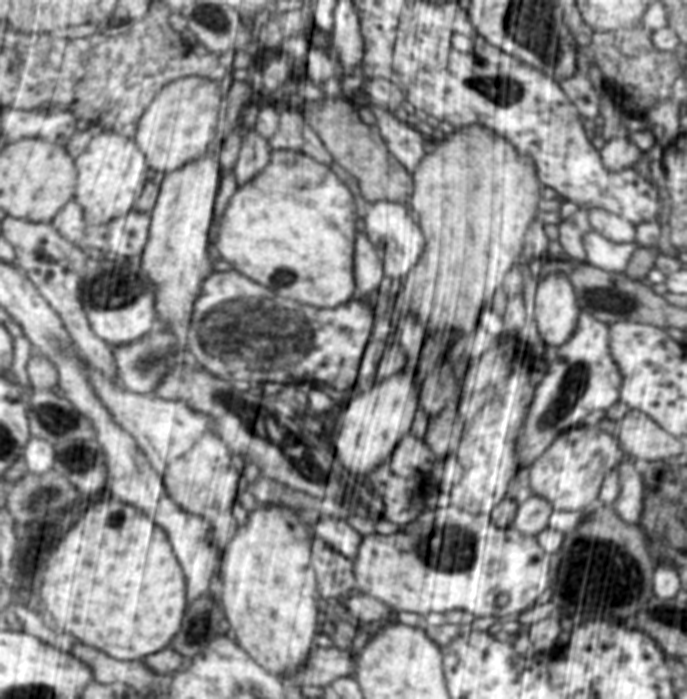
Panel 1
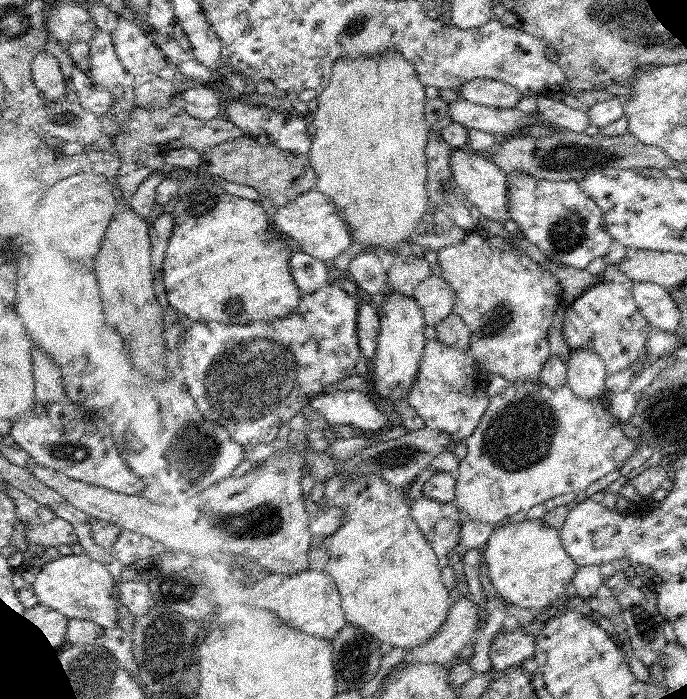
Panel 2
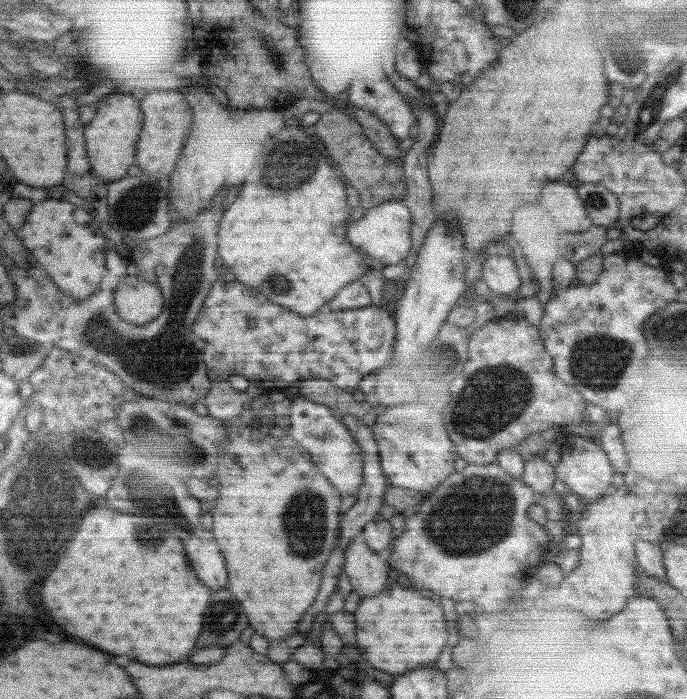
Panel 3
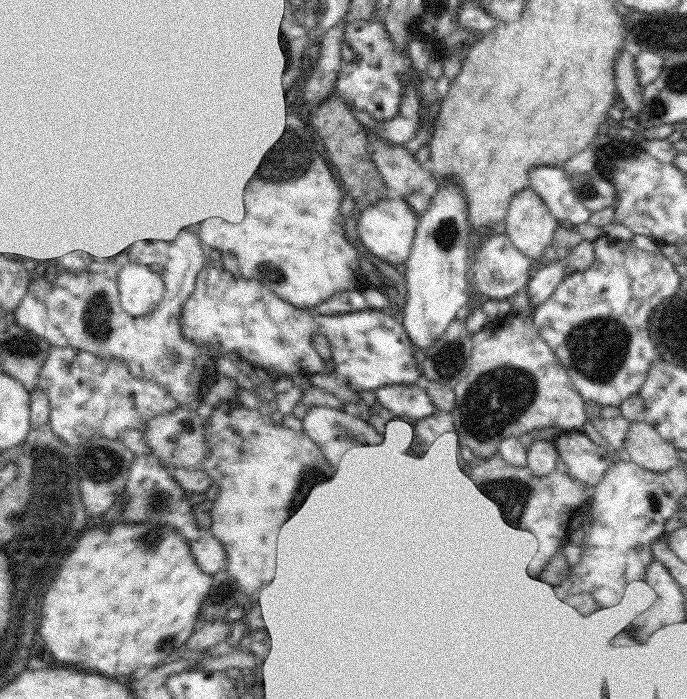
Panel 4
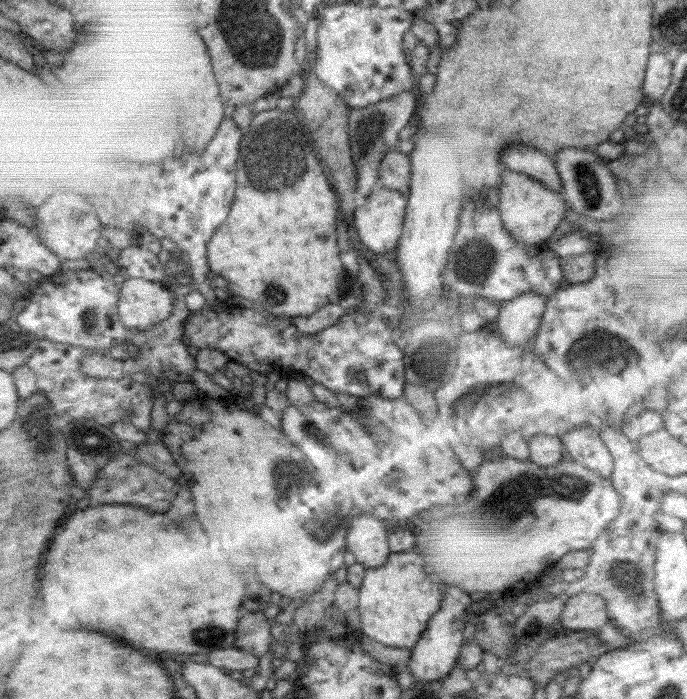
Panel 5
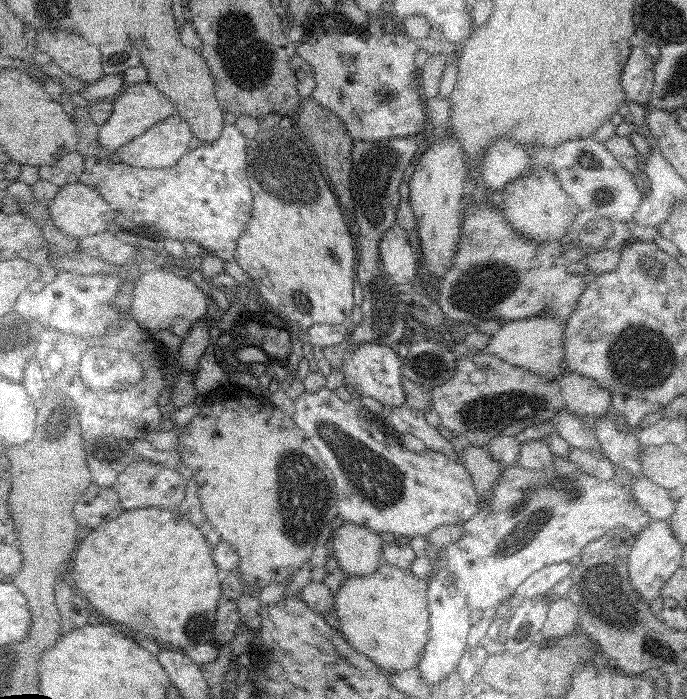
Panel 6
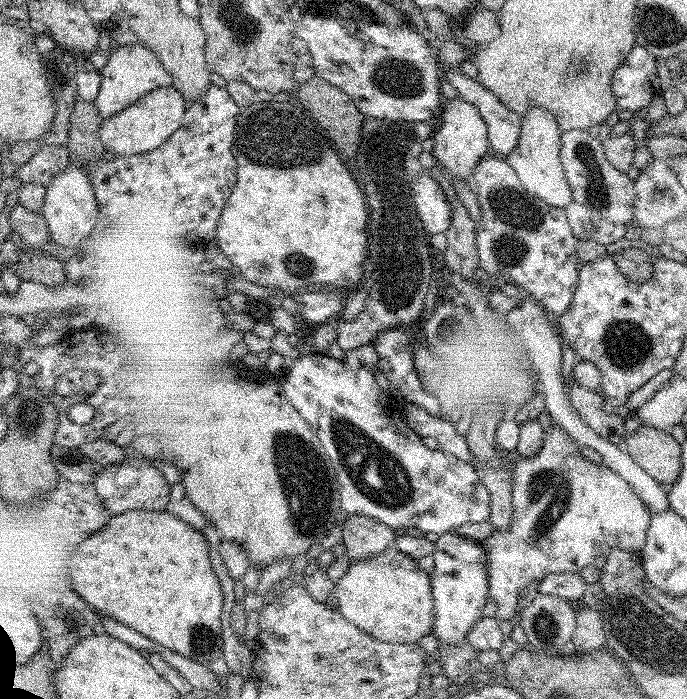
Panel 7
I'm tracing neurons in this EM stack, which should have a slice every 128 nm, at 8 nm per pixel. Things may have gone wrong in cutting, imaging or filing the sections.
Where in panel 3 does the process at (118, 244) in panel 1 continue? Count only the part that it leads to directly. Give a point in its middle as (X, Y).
(160, 359)

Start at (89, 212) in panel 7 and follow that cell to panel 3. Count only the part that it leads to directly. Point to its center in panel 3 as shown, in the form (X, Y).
(68, 242)

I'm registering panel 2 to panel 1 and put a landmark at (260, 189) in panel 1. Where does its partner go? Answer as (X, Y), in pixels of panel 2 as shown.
(182, 238)

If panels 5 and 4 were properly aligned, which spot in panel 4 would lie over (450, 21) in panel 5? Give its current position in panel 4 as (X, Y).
(462, 32)

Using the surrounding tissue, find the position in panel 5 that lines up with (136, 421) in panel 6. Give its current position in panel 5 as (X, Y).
(118, 410)

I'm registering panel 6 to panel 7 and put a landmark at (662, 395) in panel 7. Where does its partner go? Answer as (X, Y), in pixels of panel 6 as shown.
(683, 413)

